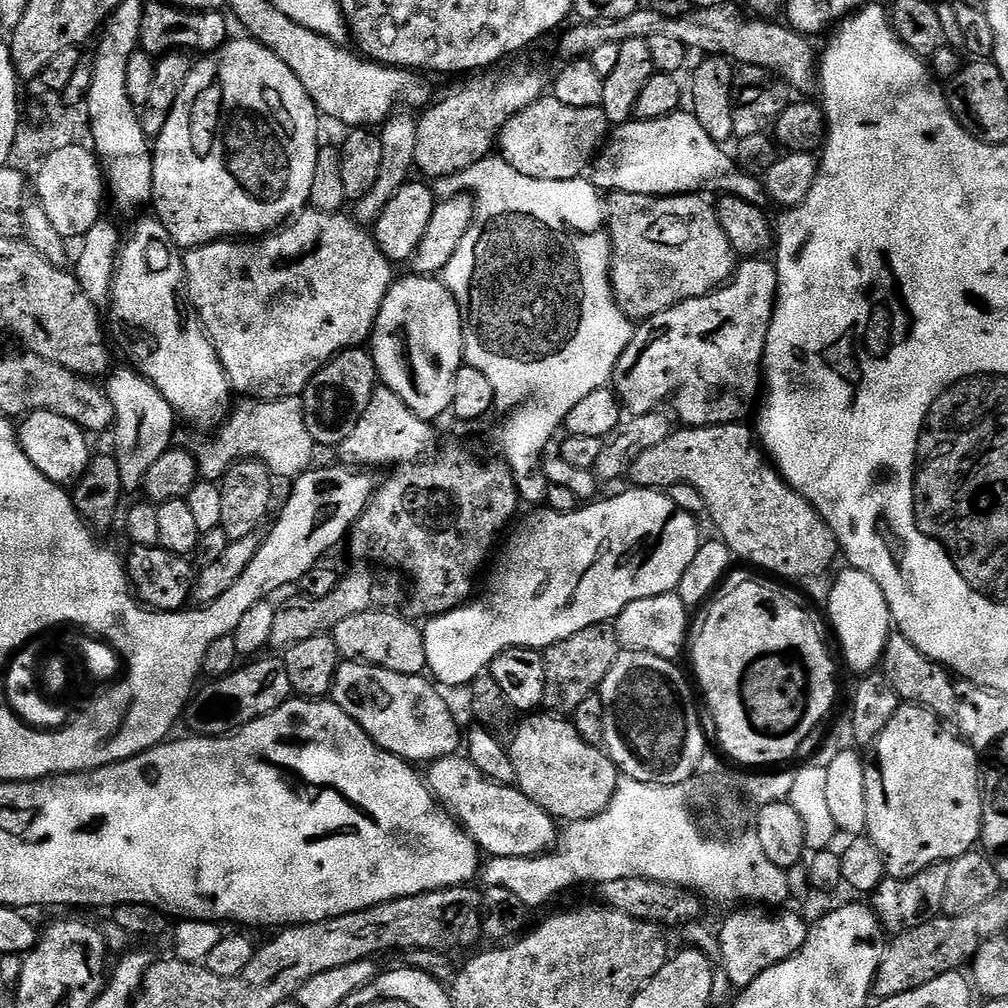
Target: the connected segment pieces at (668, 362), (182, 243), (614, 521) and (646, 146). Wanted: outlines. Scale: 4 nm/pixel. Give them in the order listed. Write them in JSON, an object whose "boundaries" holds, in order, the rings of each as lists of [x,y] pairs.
{"boundaries":[[[[748,258],[743,261],[733,271],[727,284],[719,287],[714,292],[708,293],[706,296],[699,296],[693,300],[684,300],[680,304],[676,304],[670,310],[666,310],[662,314],[652,316],[650,319],[643,321],[633,331],[632,341],[626,346],[626,350],[622,350],[622,354],[618,358],[618,362],[612,371],[611,387],[614,389],[617,400],[620,401],[623,411],[632,416],[644,416],[648,412],[655,412],[661,407],[660,403],[672,395],[672,404],[676,407],[676,412],[680,415],[679,423],[690,428],[705,428],[708,424],[730,424],[741,419],[740,416],[744,412],[744,408],[748,408],[756,400],[756,379],[761,379],[762,365],[764,362],[764,343],[768,337],[768,327],[772,321],[772,313],[774,311],[774,301],[776,299],[776,265],[764,258]]],[[[236,38],[229,39],[228,43],[223,44],[219,50],[216,52],[209,52],[203,58],[197,59],[195,63],[193,63],[192,72],[186,78],[186,82],[181,84],[180,93],[174,102],[174,108],[170,110],[170,114],[166,118],[166,124],[162,126],[162,132],[154,138],[154,147],[152,149],[152,199],[150,204],[151,207],[156,207],[156,212],[154,212],[155,219],[160,220],[162,226],[166,226],[170,238],[176,243],[177,248],[181,250],[200,248],[203,244],[213,244],[216,240],[225,238],[260,238],[265,234],[271,234],[277,231],[277,229],[279,229],[289,218],[295,217],[297,214],[305,211],[306,205],[312,199],[314,166],[318,162],[318,154],[322,147],[322,141],[320,141],[321,113],[316,111],[316,104],[310,98],[310,94],[306,94],[306,86],[302,86],[302,82],[298,82],[298,78],[294,78],[294,70],[290,70],[290,66],[286,66],[286,62],[282,62],[282,58],[278,58],[278,54],[266,50],[266,46],[262,46],[257,40],[251,38],[243,39],[244,40],[236,40]]],[[[635,486],[629,487],[629,489],[629,492],[620,492],[617,496],[610,497],[609,500],[597,499],[595,502],[585,503],[583,506],[577,507],[574,512],[561,514],[545,510],[545,512],[536,512],[533,516],[526,517],[517,526],[516,536],[509,538],[508,545],[505,546],[504,553],[501,554],[500,561],[497,562],[496,569],[493,570],[492,577],[488,580],[488,589],[477,600],[469,599],[459,608],[444,612],[441,616],[431,617],[423,625],[424,657],[428,663],[427,671],[430,673],[431,679],[437,685],[443,686],[445,684],[448,688],[460,688],[463,684],[465,686],[471,685],[476,677],[481,675],[492,663],[493,658],[506,650],[543,650],[549,648],[582,630],[595,628],[605,622],[615,621],[621,610],[630,606],[630,602],[642,598],[654,598],[667,592],[676,592],[682,582],[682,574],[686,574],[686,570],[696,553],[698,544],[698,539],[696,540],[697,517],[691,512],[674,511],[672,501],[666,498],[663,491]]],[[[677,110],[662,119],[631,120],[619,125],[593,160],[588,179],[598,192],[633,193],[635,196],[709,194],[734,196],[751,205],[767,205],[767,189],[756,176],[732,170],[732,158],[699,125],[695,115]]]]}

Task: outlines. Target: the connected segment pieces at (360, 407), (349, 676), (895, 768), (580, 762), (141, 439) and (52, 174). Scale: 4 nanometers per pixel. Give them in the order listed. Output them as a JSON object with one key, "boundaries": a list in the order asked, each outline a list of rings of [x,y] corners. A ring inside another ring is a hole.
{"boundaries":[[[[363,347],[337,352],[331,360],[325,362],[302,393],[302,419],[314,444],[321,449],[339,449],[340,444],[346,442],[350,434],[354,434],[354,426],[358,426],[366,406],[370,406],[377,387],[376,367],[371,355]]],[[[344,662],[332,676],[330,700],[384,752],[394,754],[399,760],[431,762],[453,755],[462,744],[462,732],[456,729],[447,702],[436,691],[437,685],[423,675],[394,674],[369,664]]],[[[904,702],[894,718],[886,722],[886,730],[870,745],[870,752],[872,761],[869,759],[864,765],[866,836],[883,858],[884,871],[891,879],[916,876],[935,864],[957,860],[977,847],[984,821],[984,802],[976,749],[949,730],[928,708]]],[[[540,714],[524,718],[510,743],[515,787],[557,822],[594,818],[612,797],[613,785],[604,781],[604,772],[613,771],[612,761],[599,747],[587,744],[592,742],[581,738],[575,727],[564,721],[567,719],[556,714],[536,715]]],[[[129,370],[122,377],[122,434],[118,438],[118,444],[124,447],[122,455],[122,471],[124,474],[124,491],[131,494],[143,485],[146,470],[162,458],[164,452],[173,447],[172,431],[178,425],[178,417],[172,411],[170,402],[162,398],[160,391],[144,377]]],[[[79,145],[54,150],[36,170],[34,183],[35,199],[65,240],[72,242],[82,238],[102,219],[100,211],[104,208],[104,200],[106,204],[106,177],[95,151]]]]}

